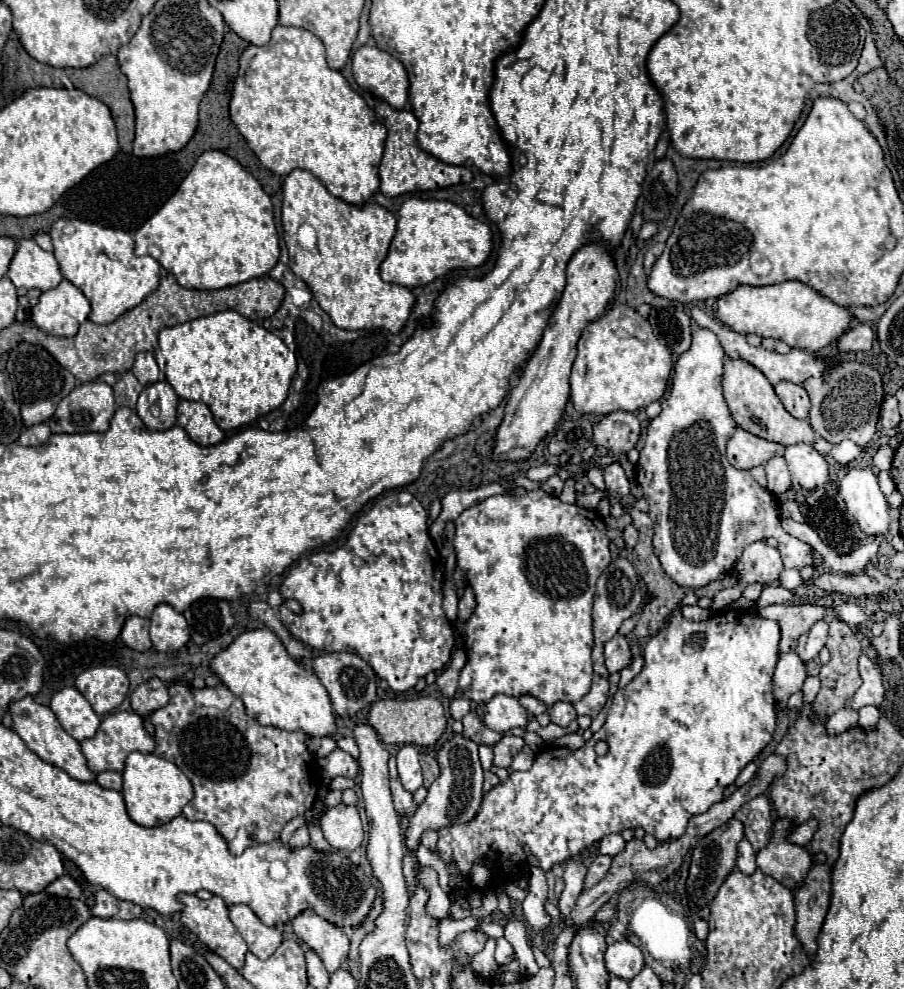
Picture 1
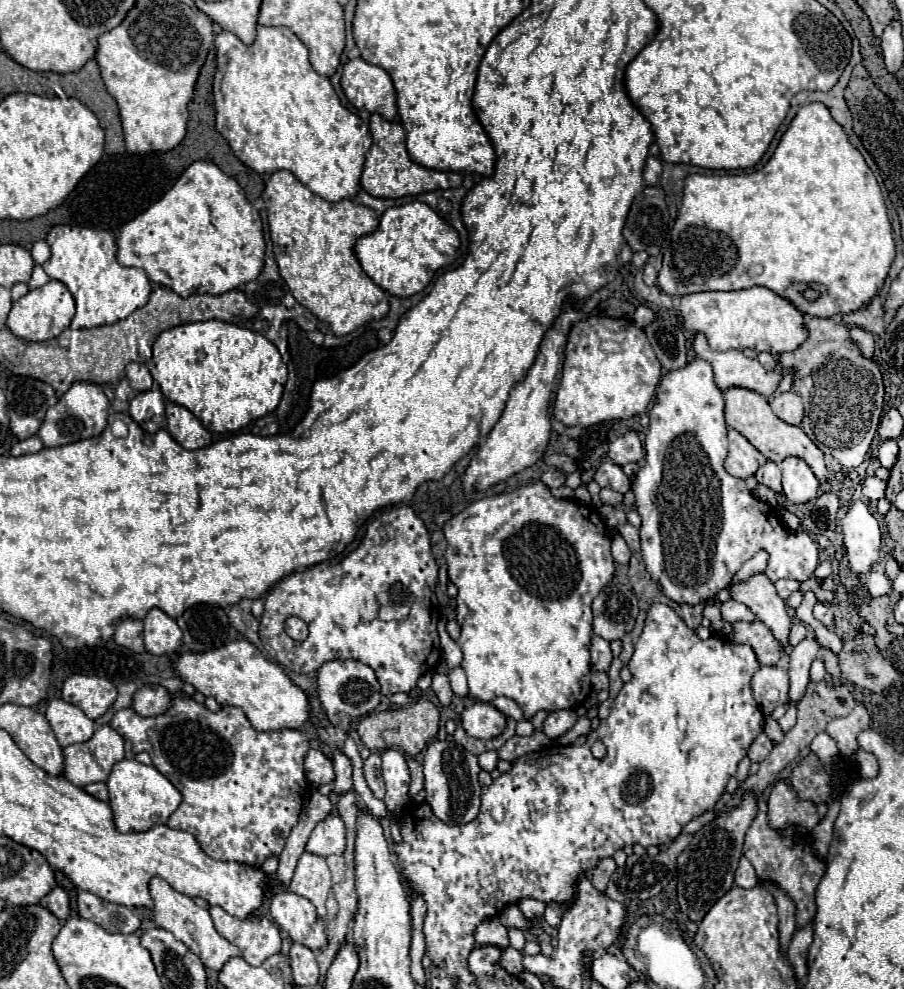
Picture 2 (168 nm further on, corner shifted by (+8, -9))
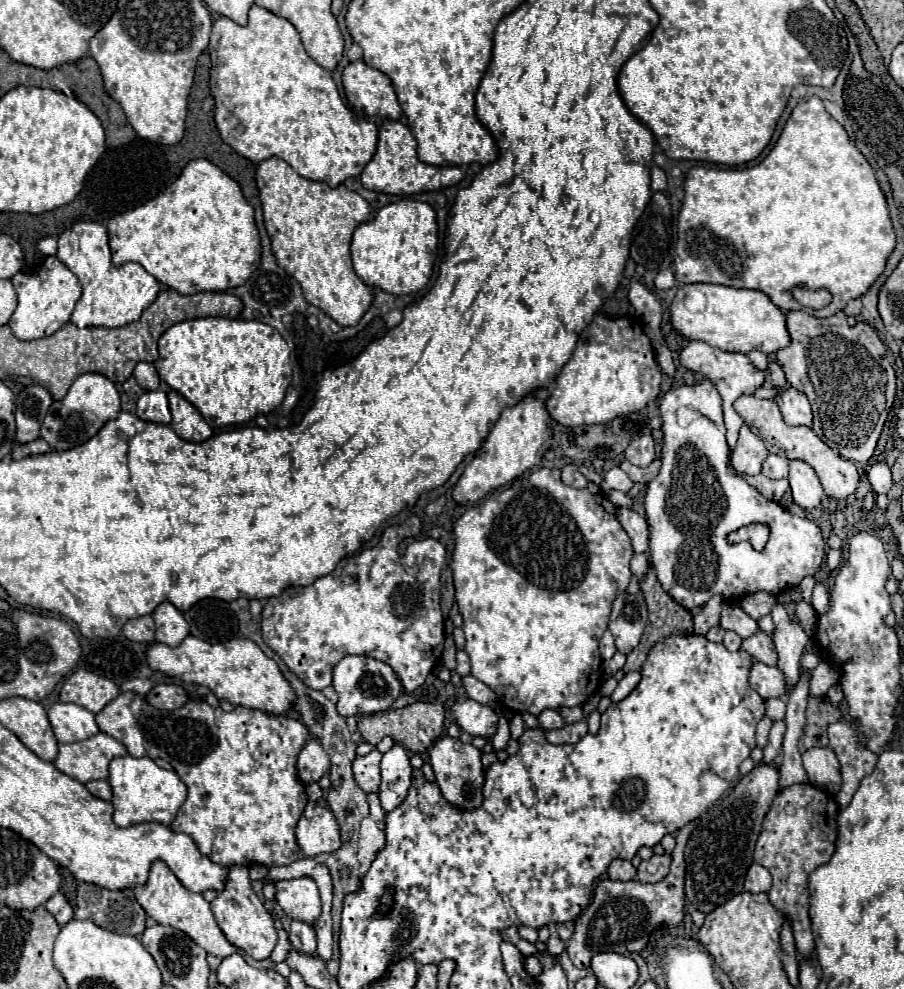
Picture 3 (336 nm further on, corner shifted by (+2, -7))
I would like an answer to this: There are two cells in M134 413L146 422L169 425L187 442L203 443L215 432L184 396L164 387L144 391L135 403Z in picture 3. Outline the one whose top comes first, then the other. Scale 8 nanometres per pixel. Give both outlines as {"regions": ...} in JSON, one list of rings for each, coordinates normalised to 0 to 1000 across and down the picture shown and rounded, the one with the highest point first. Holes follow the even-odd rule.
{"regions":[[[[184,392],[159,395],[149,407],[148,418],[162,427],[188,430],[190,420]]],[[[190,393],[185,394],[185,399],[190,420],[187,431],[197,442],[207,447],[225,448],[237,440],[238,435],[226,425],[218,413],[205,404],[204,400],[199,400]]]]}

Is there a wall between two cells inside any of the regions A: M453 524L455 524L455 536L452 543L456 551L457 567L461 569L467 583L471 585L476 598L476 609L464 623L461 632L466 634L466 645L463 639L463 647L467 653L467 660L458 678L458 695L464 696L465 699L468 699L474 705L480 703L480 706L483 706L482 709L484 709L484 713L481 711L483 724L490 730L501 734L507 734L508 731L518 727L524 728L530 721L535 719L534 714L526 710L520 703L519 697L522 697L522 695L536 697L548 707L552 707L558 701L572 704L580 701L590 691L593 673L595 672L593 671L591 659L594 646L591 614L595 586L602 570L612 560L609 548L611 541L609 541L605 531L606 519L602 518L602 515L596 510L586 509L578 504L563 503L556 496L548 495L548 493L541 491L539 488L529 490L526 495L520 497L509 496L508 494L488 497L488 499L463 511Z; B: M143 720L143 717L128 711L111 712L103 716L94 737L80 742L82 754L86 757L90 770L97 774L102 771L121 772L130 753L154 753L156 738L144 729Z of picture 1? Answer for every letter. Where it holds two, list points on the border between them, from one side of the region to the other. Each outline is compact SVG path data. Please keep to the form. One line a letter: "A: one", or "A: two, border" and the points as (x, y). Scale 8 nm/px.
A: two, border (518, 698), (500, 693), (492, 696), (483, 706)
B: one

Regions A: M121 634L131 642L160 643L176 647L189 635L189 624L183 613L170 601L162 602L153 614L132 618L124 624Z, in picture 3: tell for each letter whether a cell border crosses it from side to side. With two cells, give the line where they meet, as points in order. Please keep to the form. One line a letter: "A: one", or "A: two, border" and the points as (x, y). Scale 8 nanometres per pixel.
A: two, border (151, 615), (154, 624), (155, 642)

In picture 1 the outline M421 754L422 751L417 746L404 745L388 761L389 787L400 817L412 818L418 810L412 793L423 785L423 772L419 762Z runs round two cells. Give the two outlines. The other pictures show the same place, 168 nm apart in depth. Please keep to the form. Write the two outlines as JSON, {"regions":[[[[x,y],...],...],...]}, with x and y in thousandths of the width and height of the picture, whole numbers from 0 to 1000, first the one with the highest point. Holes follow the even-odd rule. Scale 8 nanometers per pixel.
{"regions":[[[[447,753],[437,763],[439,780],[447,798],[458,802],[468,794],[468,781],[463,770],[467,759],[459,753]]],[[[431,764],[429,769],[430,777],[430,796],[435,807],[435,813],[442,826],[456,827],[462,814],[456,808],[456,802],[447,798],[439,780],[438,767]]]]}

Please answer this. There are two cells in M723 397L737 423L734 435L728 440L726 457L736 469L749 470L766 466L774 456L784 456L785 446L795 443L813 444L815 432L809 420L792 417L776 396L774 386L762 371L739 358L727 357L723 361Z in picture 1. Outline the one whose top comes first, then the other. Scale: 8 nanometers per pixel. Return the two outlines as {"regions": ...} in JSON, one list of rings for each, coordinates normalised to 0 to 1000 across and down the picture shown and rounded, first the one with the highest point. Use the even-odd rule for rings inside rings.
{"regions":[[[[804,361],[800,365],[800,401],[810,419],[810,424],[827,438],[856,446],[866,451],[879,450],[879,448],[899,449],[902,437],[896,431],[895,425],[885,425],[876,422],[865,410],[863,402],[858,400],[856,390],[851,387],[843,375],[834,369],[817,362]]],[[[815,431],[812,440],[805,445],[803,462],[814,474],[829,475],[847,471],[850,465],[856,461],[867,461],[867,457],[868,451],[832,440]]]]}

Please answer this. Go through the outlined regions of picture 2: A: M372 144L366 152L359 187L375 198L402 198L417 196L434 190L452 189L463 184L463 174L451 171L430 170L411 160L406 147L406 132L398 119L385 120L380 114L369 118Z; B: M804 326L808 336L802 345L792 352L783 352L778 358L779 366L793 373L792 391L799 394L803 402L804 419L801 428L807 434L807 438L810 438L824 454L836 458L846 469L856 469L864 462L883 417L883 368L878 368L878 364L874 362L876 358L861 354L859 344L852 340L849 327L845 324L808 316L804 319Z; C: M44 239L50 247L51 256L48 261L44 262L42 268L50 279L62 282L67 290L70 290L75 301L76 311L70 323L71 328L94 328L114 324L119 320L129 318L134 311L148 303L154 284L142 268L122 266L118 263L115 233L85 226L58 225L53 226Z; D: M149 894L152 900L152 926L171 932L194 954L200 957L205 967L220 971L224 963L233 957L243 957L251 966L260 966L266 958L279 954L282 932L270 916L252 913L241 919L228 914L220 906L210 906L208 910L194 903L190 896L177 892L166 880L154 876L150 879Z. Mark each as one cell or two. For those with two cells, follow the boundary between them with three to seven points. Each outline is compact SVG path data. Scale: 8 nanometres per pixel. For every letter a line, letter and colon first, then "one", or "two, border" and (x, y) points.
A: one
B: one
C: one
D: two, border (209, 909), (208, 912), (213, 927), (223, 937), (233, 943), (243, 956)

